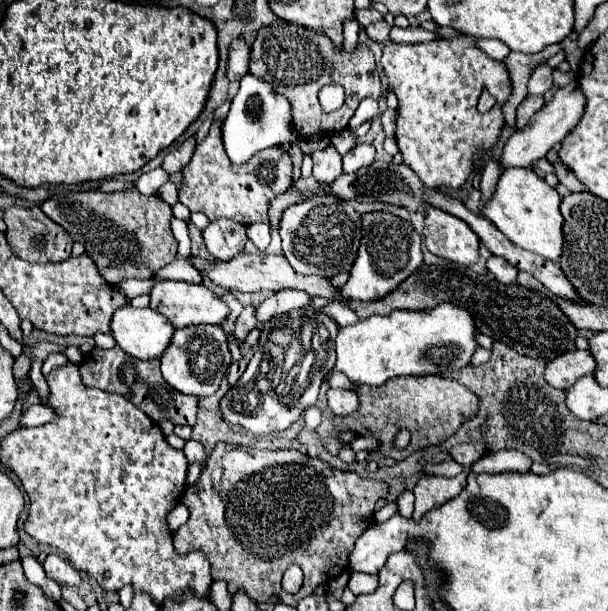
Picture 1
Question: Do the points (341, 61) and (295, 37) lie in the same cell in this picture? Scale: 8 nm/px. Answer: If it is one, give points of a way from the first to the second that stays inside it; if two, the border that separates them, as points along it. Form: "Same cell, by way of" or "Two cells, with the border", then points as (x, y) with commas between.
Same cell, by way of (322, 40)

